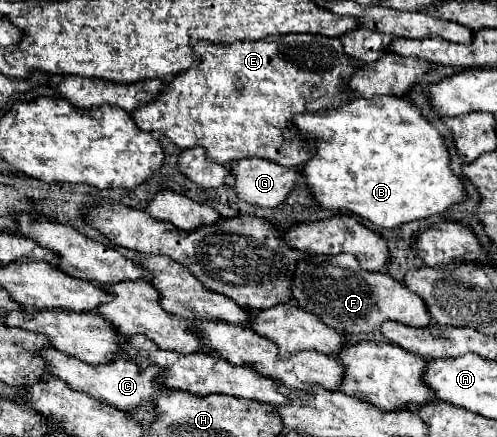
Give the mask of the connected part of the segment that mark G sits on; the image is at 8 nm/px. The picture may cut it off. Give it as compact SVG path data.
M238 159L230 165L234 175L234 193L238 199L258 205L276 207L290 195L294 183L302 177L298 169L278 167L262 159Z

